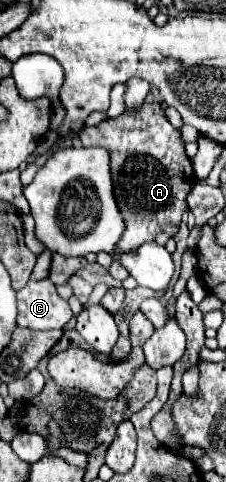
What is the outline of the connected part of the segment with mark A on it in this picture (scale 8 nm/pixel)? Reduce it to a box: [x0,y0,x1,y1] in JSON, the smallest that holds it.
[79,94,195,252]

